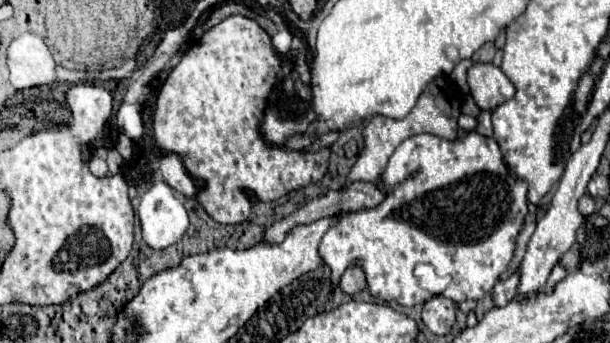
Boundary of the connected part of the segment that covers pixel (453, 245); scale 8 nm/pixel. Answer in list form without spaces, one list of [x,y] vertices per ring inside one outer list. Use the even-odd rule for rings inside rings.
[[[470,132],[466,138],[456,142],[448,142],[432,134],[410,136],[392,154],[382,180],[388,194],[386,200],[372,210],[358,210],[340,216],[340,222],[332,226],[320,242],[320,256],[332,270],[332,284],[338,284],[350,264],[360,264],[366,272],[372,296],[380,300],[396,300],[402,306],[414,306],[430,298],[430,292],[420,286],[414,268],[418,264],[432,264],[442,278],[450,278],[450,284],[444,288],[446,298],[462,302],[486,296],[510,264],[514,254],[514,238],[518,236],[522,220],[528,212],[528,184],[518,180],[504,164],[496,140],[484,138],[478,132]]]

